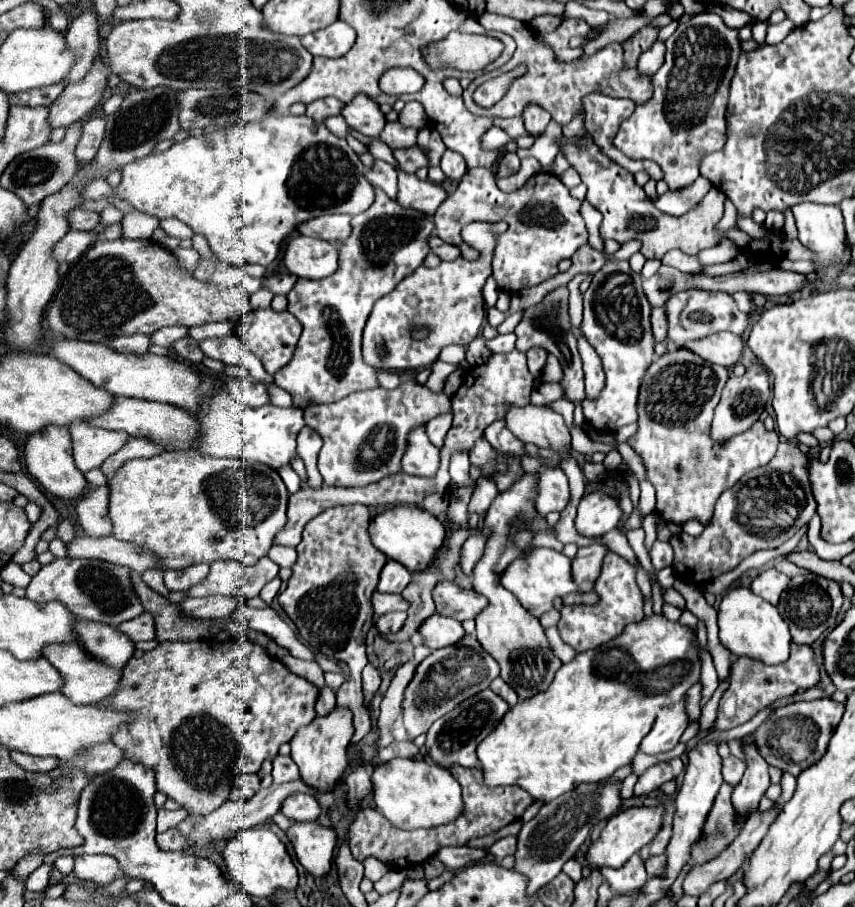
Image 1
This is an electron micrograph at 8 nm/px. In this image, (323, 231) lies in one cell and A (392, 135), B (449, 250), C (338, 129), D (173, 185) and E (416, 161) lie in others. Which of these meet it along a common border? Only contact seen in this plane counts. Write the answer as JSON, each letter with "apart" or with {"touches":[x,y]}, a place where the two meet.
{"A":"apart","B":"apart","C":"apart","D":{"touches":[319,215]},"E":"apart"}

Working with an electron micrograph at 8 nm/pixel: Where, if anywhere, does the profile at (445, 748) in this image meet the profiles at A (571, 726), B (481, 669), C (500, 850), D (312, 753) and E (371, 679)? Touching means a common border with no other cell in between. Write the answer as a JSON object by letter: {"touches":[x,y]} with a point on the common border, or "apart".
{"A":{"touches":[488,735]},"B":{"touches":[455,707]},"C":"apart","D":"apart","E":"apart"}

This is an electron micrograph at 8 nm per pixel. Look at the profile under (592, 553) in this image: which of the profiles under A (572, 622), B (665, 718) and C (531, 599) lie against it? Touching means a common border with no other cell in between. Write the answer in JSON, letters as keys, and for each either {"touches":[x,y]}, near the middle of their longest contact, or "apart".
{"A":{"touches":[600,570]},"B":"apart","C":{"touches":[571,576]}}

